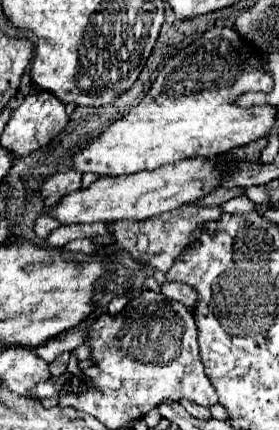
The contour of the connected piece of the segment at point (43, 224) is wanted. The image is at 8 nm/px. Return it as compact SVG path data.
M41 214L35 220L35 234L39 240L45 240L49 236L49 232L59 228L59 226L61 226L61 222L55 222L55 218L47 218L47 214Z

